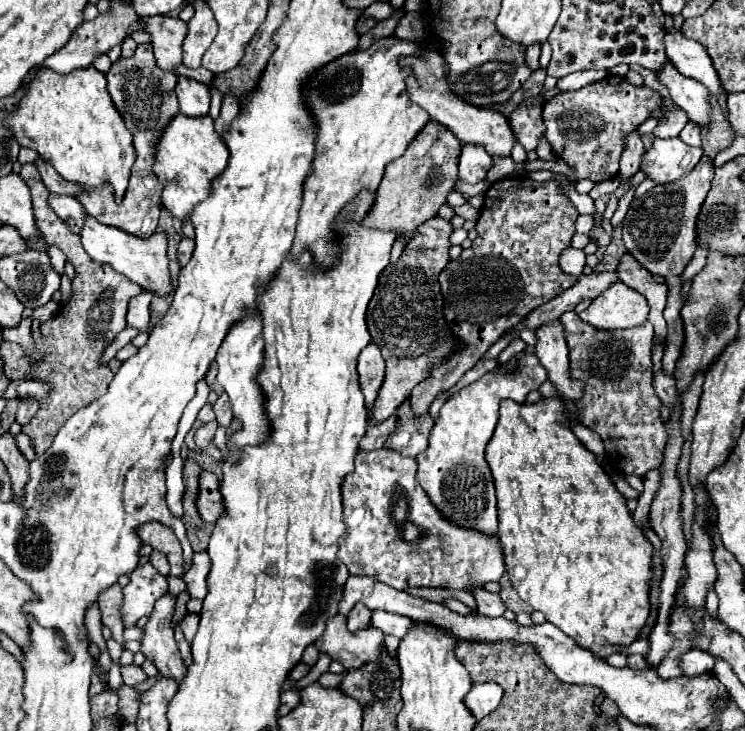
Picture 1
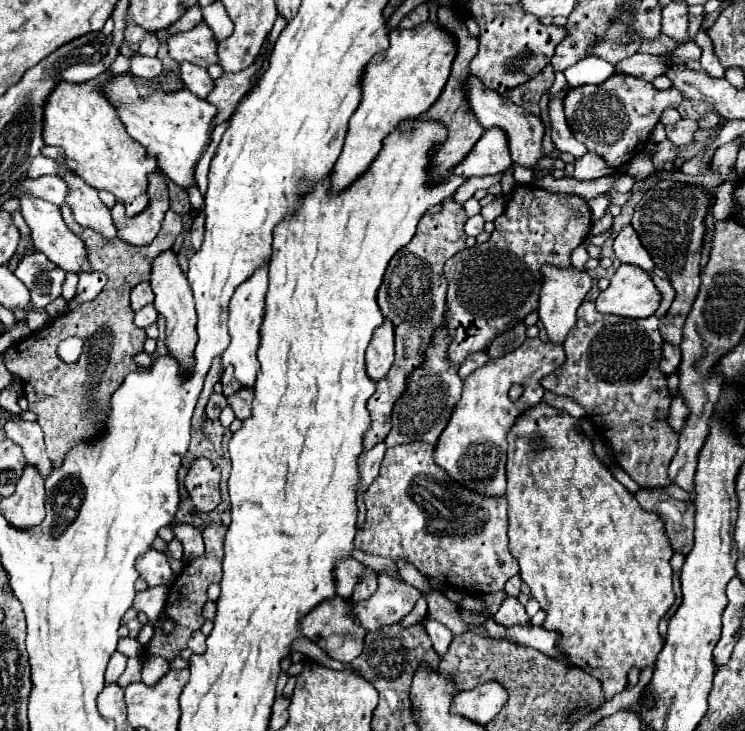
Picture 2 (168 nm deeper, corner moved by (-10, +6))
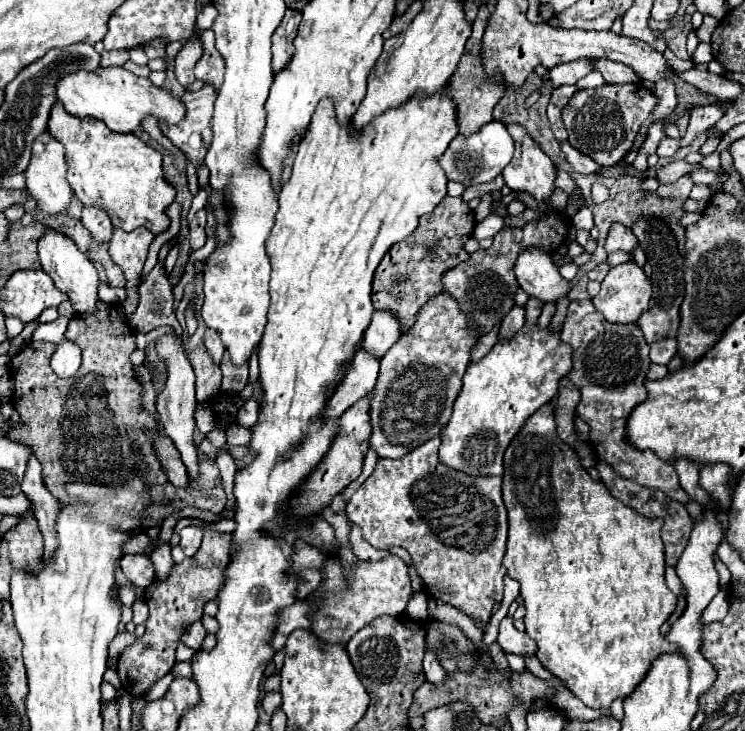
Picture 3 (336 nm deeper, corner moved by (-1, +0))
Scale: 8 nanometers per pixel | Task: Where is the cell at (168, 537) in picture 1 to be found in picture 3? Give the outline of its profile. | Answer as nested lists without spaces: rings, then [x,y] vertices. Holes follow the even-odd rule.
[[[189,526],[189,528],[183,528],[179,536],[181,536],[181,544],[179,544],[179,546],[183,548],[185,556],[187,556],[187,558],[195,556],[195,552],[197,552],[199,546],[201,546],[203,530],[201,530],[201,528],[193,528],[193,526]]]

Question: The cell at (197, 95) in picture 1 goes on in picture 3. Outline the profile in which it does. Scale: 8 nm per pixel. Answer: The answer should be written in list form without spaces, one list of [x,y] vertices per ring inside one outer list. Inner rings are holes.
[[[191,38],[177,54],[175,58],[175,76],[179,80],[179,84],[187,90],[193,82],[195,82],[195,74],[193,74],[193,66],[195,62],[201,58],[201,42],[195,38]]]

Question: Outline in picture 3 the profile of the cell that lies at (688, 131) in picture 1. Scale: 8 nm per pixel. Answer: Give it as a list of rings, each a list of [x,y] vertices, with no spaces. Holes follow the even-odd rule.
[[[701,106],[701,108],[693,108],[691,112],[691,120],[687,126],[685,136],[681,138],[681,146],[687,146],[695,140],[697,134],[707,132],[719,118],[723,116],[723,112],[717,106]]]

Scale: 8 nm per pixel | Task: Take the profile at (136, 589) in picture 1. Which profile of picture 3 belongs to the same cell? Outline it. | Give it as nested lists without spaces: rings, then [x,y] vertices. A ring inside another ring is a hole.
[[[125,554],[121,560],[121,570],[139,588],[147,588],[155,580],[153,562],[147,556]]]

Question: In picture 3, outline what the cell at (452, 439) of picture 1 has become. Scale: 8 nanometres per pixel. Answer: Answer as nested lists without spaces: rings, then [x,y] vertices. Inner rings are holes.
[[[537,326],[523,328],[511,340],[497,342],[487,356],[477,364],[471,364],[463,376],[463,388],[453,404],[453,414],[449,424],[441,430],[441,448],[439,460],[447,468],[465,472],[469,476],[501,476],[503,474],[503,452],[525,424],[525,420],[539,410],[543,404],[551,402],[557,396],[559,380],[571,370],[571,348],[563,344],[559,332],[551,334],[549,328],[541,330]]]

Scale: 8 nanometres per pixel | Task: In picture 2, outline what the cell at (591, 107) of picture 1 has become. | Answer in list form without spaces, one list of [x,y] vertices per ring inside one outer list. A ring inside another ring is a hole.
[[[614,74],[606,82],[594,86],[578,86],[572,88],[564,98],[564,112],[568,126],[576,140],[580,140],[588,152],[594,152],[604,158],[608,166],[624,166],[630,162],[628,174],[636,180],[644,180],[652,170],[652,160],[640,152],[644,152],[646,144],[650,142],[650,134],[654,126],[660,122],[660,114],[668,108],[678,108],[682,102],[682,94],[674,88],[656,90],[650,82]]]

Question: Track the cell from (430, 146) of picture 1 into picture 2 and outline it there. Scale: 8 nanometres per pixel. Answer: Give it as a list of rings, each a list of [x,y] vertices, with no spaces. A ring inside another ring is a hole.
[[[440,6],[438,8],[438,20],[440,20],[440,24],[448,26],[450,32],[454,32],[454,36],[458,40],[458,54],[456,54],[456,60],[452,64],[452,74],[450,74],[450,78],[448,78],[440,98],[430,106],[430,110],[426,110],[420,116],[420,120],[440,120],[450,130],[448,132],[448,142],[444,142],[444,146],[438,146],[438,150],[434,152],[434,156],[432,156],[432,170],[430,170],[434,178],[444,178],[444,176],[452,174],[452,166],[456,166],[458,162],[462,162],[466,158],[468,150],[474,148],[478,138],[484,134],[484,128],[478,124],[478,120],[470,112],[470,104],[468,104],[468,96],[466,96],[466,88],[464,88],[464,84],[470,78],[470,62],[478,54],[478,38],[468,34],[468,28],[466,28],[466,24],[462,20],[454,20],[452,8]]]

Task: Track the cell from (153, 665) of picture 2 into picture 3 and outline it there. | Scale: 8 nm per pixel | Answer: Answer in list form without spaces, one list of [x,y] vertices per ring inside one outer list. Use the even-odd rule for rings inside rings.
[[[165,674],[161,680],[157,680],[157,684],[153,684],[153,688],[151,688],[143,698],[145,698],[147,702],[151,702],[151,700],[159,700],[159,698],[167,692],[171,680],[173,680],[173,674]]]

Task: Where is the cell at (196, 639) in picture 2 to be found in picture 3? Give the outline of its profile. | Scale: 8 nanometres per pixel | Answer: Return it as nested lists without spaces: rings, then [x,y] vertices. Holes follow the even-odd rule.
[[[195,622],[195,624],[191,624],[191,626],[185,630],[185,634],[183,634],[181,642],[183,642],[185,646],[189,646],[191,650],[195,650],[195,652],[197,652],[197,650],[201,648],[203,638],[205,638],[205,628],[203,628],[203,624],[201,624],[201,622]]]

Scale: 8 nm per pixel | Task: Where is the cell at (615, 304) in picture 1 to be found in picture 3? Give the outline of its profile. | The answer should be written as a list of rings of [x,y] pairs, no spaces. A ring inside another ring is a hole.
[[[633,262],[611,268],[601,282],[601,290],[593,296],[593,306],[607,322],[637,322],[649,308],[651,280]]]

